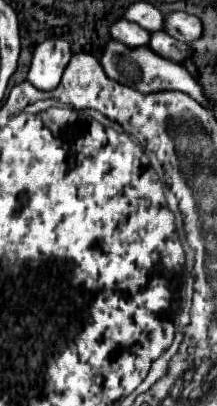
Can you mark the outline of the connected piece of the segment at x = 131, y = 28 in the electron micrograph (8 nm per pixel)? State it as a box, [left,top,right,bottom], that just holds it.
[110,19,150,49]

